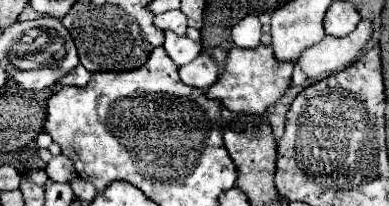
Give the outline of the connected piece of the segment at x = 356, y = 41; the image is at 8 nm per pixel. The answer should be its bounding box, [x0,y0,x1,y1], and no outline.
[298,19,372,79]

